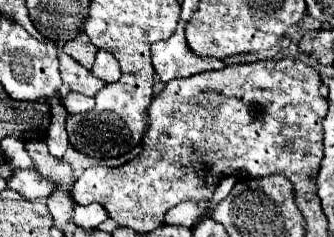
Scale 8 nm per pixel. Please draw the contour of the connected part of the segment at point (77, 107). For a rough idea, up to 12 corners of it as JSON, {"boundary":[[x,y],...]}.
{"boundary":[[68,93],[66,111],[84,113],[94,107],[94,99]]}

